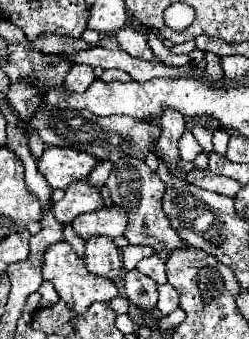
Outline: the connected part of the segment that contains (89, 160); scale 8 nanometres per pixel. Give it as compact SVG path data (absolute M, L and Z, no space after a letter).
M47 147L37 159L39 173L47 179L51 189L67 189L73 181L79 181L91 173L97 159L77 149Z

